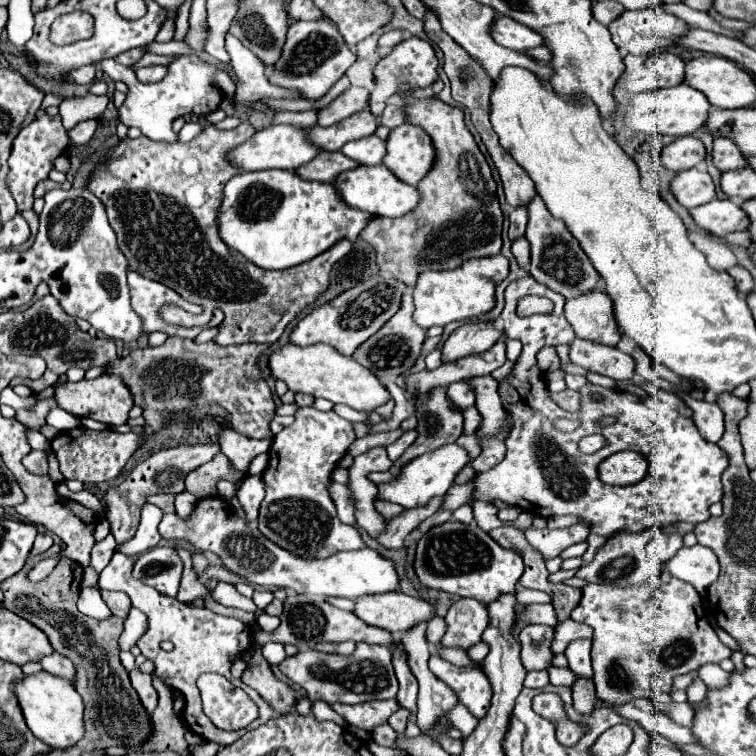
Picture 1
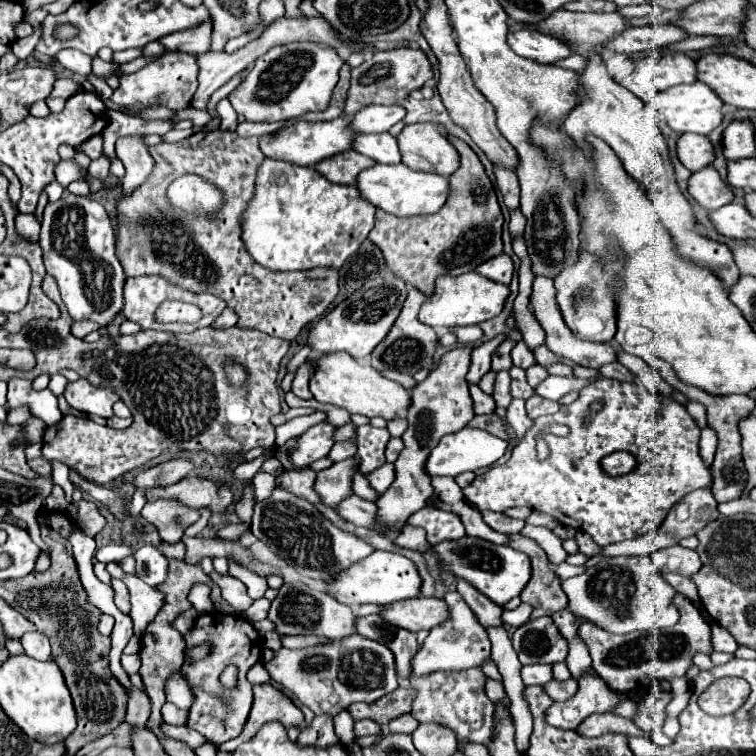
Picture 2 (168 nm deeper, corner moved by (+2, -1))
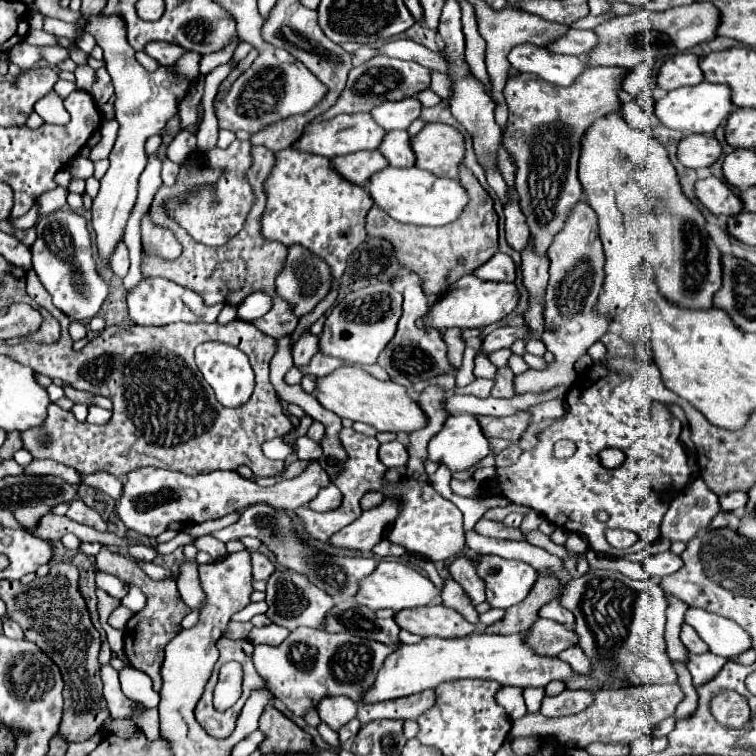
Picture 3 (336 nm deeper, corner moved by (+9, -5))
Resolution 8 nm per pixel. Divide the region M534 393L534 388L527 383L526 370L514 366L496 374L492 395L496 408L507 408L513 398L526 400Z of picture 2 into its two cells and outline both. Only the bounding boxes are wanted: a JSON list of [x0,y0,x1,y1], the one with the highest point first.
[[508,367,535,399],[493,370,513,408]]

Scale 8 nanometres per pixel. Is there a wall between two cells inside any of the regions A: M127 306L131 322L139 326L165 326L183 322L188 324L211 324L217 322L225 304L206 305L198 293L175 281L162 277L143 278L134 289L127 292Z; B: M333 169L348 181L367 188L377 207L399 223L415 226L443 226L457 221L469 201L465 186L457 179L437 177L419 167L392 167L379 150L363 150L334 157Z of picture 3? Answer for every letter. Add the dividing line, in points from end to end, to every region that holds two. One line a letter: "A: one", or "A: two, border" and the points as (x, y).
A: one
B: two, border (388, 166), (378, 171), (368, 181), (367, 187)

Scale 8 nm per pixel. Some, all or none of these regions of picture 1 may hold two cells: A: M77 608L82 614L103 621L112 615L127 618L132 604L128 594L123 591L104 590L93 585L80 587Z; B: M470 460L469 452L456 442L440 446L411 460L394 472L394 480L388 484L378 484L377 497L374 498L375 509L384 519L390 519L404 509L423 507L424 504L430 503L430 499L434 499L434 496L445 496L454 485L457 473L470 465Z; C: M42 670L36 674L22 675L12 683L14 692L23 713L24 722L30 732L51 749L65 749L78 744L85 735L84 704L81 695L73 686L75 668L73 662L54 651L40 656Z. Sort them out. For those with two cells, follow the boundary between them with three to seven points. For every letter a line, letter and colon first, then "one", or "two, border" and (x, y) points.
A: two, border (99, 588), (98, 591), (101, 599), (112, 614)
B: two, border (377, 497), (394, 501), (404, 508)
C: two, border (42, 670), (45, 669), (54, 675), (72, 682)

